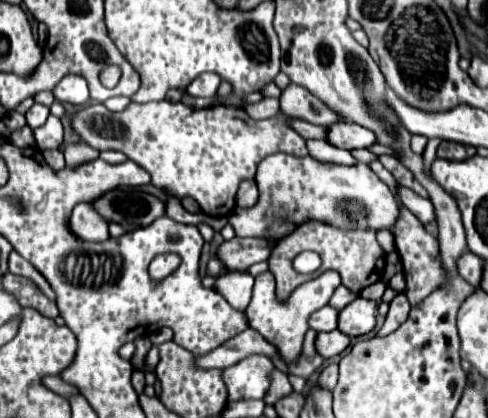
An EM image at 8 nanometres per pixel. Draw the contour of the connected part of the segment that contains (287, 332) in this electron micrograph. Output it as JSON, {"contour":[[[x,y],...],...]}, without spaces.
{"contour":[[[326,270],[324,274],[320,274],[318,278],[302,284],[300,288],[296,288],[296,292],[292,292],[292,300],[288,300],[288,304],[278,304],[276,300],[276,284],[274,284],[274,276],[272,272],[262,272],[256,276],[256,284],[252,290],[252,302],[246,308],[246,318],[248,318],[248,326],[254,328],[256,332],[260,332],[272,346],[278,348],[278,352],[282,354],[282,358],[286,362],[296,362],[302,356],[302,344],[304,344],[304,334],[310,328],[308,326],[308,318],[312,312],[320,310],[322,306],[326,306],[334,294],[334,290],[340,286],[340,274],[334,270]]]}

